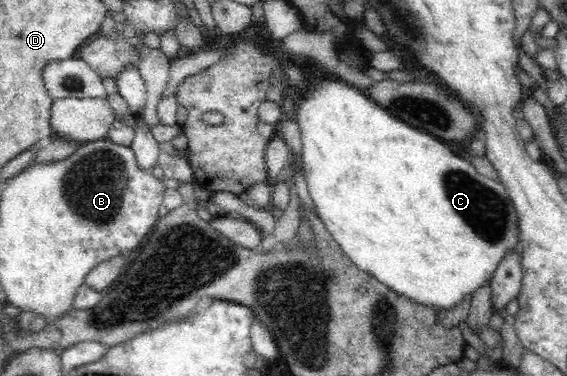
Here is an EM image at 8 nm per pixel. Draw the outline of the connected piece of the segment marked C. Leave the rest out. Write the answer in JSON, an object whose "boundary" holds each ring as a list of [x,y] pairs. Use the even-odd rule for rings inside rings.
{"boundary":[[[332,79],[316,81],[314,85],[310,85],[302,93],[302,99],[298,103],[296,123],[302,131],[302,166],[300,168],[304,167],[308,191],[318,207],[319,220],[323,222],[338,245],[345,250],[345,254],[353,261],[354,265],[360,266],[366,273],[372,273],[378,282],[390,287],[390,290],[397,291],[398,294],[402,294],[406,298],[422,302],[434,311],[440,311],[440,309],[448,311],[452,305],[456,307],[464,297],[476,294],[476,291],[481,289],[483,284],[491,282],[492,275],[498,269],[502,257],[506,257],[508,251],[516,249],[519,220],[505,187],[497,181],[480,175],[472,164],[462,160],[455,151],[446,147],[444,140],[410,127],[401,119],[376,105],[372,99],[366,99],[366,95],[360,89],[354,89],[344,81],[332,81]]]}

